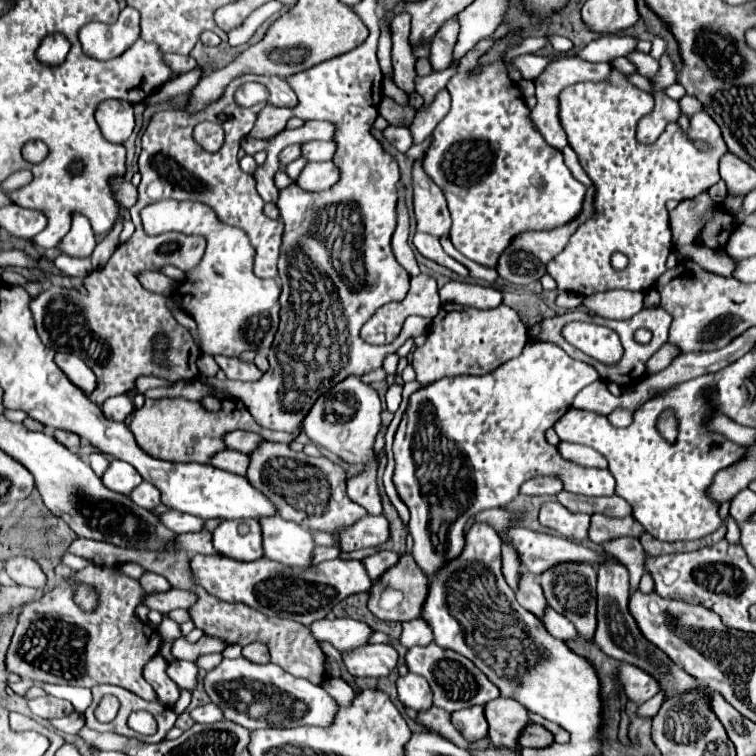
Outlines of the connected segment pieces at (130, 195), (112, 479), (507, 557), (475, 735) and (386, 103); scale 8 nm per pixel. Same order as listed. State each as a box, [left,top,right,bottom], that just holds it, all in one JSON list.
[[114,182,136,208],[102,460,142,496],[502,544,520,588],[452,706,488,740],[380,96,416,126]]

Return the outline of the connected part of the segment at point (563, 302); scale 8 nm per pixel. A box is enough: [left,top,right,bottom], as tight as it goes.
[556,292,582,308]

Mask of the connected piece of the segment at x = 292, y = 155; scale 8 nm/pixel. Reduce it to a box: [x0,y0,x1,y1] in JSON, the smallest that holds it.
[280,144,300,166]

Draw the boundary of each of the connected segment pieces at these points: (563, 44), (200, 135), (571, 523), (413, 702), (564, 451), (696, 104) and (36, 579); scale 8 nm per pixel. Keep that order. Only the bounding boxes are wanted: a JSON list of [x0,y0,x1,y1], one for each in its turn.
[[550,36,574,54],[194,122,224,152],[540,502,590,540],[396,672,432,710],[558,442,606,468],[680,96,702,118],[6,556,46,588]]

